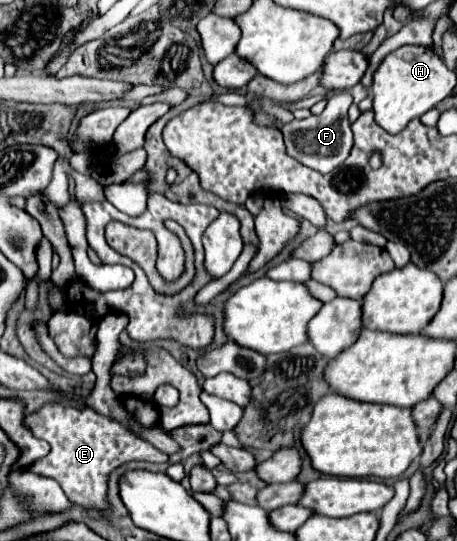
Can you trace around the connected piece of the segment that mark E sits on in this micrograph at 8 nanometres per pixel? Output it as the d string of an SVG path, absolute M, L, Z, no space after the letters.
M50 403L36 413L26 415L26 425L32 425L32 433L51 446L50 453L44 459L30 465L30 471L56 479L66 497L78 505L84 505L86 509L108 509L106 479L114 467L126 461L168 461L168 455L156 451L150 443L136 437L128 427L122 427L118 421L110 421L108 417L98 415L88 407Z

